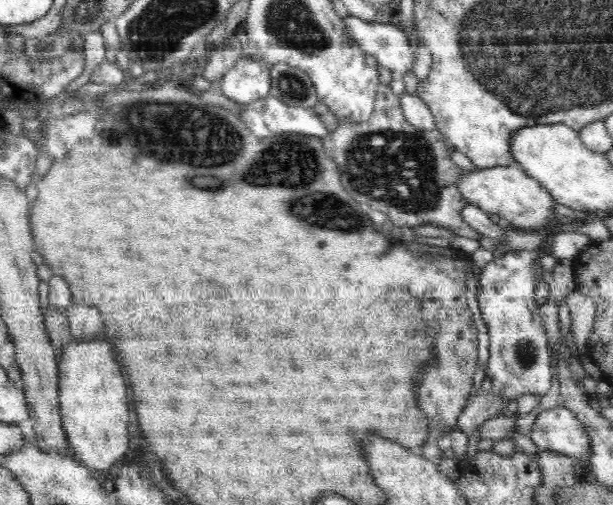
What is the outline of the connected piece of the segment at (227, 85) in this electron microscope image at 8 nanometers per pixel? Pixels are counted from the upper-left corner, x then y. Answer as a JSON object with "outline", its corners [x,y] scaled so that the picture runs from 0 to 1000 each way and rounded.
{"outline":[[[393,113],[359,158],[364,186],[401,208],[440,188],[440,131],[423,117]]]}

